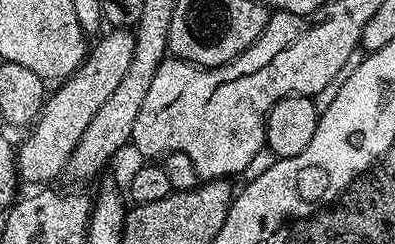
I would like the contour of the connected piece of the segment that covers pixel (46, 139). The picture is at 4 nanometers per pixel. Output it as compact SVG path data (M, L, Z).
M115 27L107 32L98 38L100 41L96 45L94 42L90 46L79 69L56 88L60 89L52 97L50 94L44 100L43 109L34 125L30 126L28 133L31 134L24 139L23 146L18 146L17 168L24 182L51 183L54 177L62 174L69 163L69 155L73 155L77 143L81 143L81 135L85 135L85 127L93 123L93 115L101 111L101 103L105 103L105 99L109 99L109 95L113 95L115 88L121 84L121 79L125 79L125 71L129 71L129 63L133 63L135 34L127 27Z

